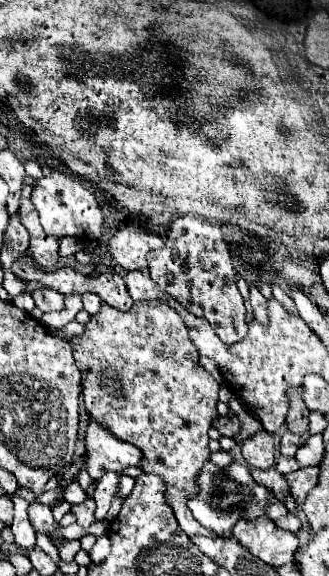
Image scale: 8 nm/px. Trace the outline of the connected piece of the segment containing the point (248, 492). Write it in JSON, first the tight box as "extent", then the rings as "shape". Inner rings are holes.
{"extent":[187,463,275,535],"shape":[[[205,463],[205,467],[201,469],[201,475],[197,475],[197,483],[199,483],[197,485],[199,491],[197,495],[189,497],[187,507],[203,527],[207,527],[209,531],[215,531],[217,535],[229,533],[239,519],[253,521],[261,517],[265,513],[267,499],[275,499],[269,489],[253,481],[251,469],[239,463],[231,463],[225,469],[217,467],[215,463]]]}

